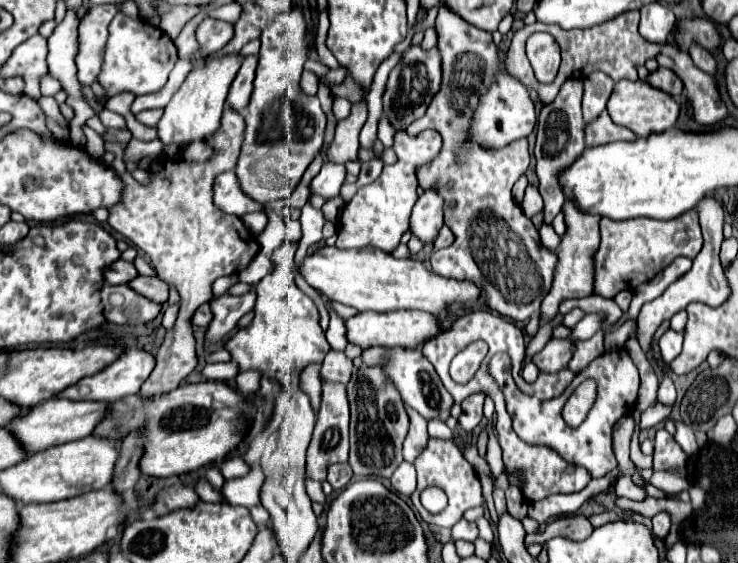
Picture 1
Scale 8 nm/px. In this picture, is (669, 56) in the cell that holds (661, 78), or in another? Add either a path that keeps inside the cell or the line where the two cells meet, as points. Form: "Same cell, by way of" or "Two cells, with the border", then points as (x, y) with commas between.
Two cells, with the border (660, 67), (667, 67), (668, 69), (672, 69), (672, 71), (674, 71), (674, 73), (676, 73), (676, 75), (680, 77), (685, 87), (683, 97)

